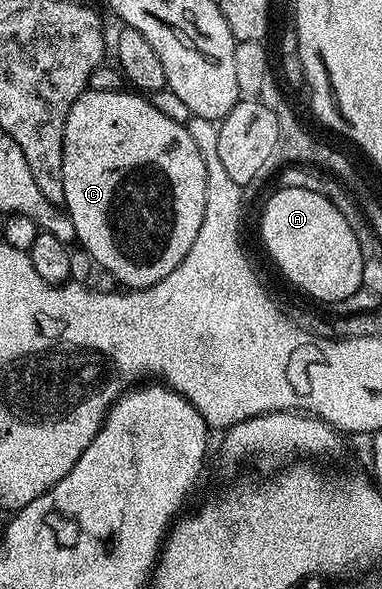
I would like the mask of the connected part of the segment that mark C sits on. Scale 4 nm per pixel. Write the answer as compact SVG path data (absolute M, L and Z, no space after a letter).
M130 89L120 91L92 91L85 90L82 96L74 102L72 109L66 114L64 125L64 211L70 216L72 225L76 229L76 240L82 247L111 275L119 279L126 289L141 289L151 287L156 281L168 277L172 269L184 261L188 249L192 249L192 241L196 241L196 233L200 233L200 225L204 221L204 205L206 204L206 166L204 157L200 157L200 149L188 137L188 129L181 122L177 123L170 115L165 115L154 103L149 103L149 98L135 93Z

